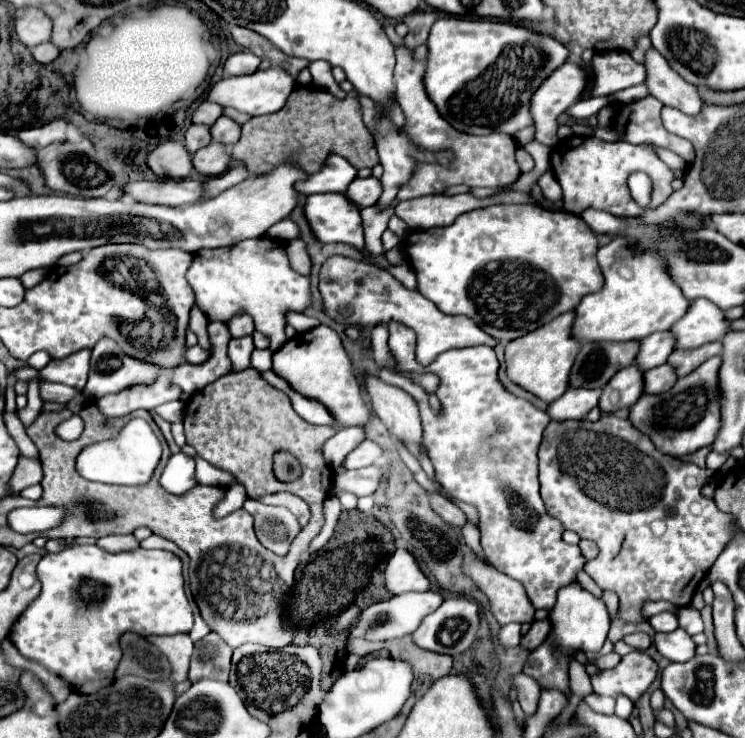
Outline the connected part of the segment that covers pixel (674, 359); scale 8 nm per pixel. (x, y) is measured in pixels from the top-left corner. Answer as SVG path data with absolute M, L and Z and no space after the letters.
M710 342L696 350L674 350L668 356L668 364L674 368L678 378L684 378L692 370L696 370L702 362L706 362L708 358L712 358L720 352L722 352L722 342Z

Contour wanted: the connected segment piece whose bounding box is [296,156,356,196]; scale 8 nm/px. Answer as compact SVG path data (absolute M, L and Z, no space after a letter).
M330 156L324 162L322 170L316 174L308 174L304 182L296 182L296 190L300 194L318 194L318 192L344 192L348 184L356 178L356 168L352 168L344 158Z

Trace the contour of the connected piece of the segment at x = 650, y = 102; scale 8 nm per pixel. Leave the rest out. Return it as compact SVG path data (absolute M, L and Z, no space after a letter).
M648 96L644 100L624 104L620 108L620 114L626 118L625 124L614 124L619 140L626 140L630 144L642 144L652 142L662 148L670 148L678 156L682 156L688 164L694 162L694 148L688 140L668 134L660 122L660 110L662 104Z

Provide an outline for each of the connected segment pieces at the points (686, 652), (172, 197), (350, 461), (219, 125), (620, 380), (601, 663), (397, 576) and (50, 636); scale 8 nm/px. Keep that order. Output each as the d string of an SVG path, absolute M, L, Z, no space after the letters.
M676 628L674 632L668 632L668 634L656 632L654 640L656 640L658 652L672 662L686 662L694 656L696 644L682 628Z
M140 180L130 182L124 192L148 204L168 204L168 206L184 206L202 200L204 186L200 180Z
M364 440L360 446L356 446L344 460L344 468L346 470L356 470L356 468L364 468L364 466L372 466L380 460L382 450L378 444L374 444L372 440Z
M220 116L210 130L212 130L212 142L224 142L226 146L236 144L240 138L240 124L232 122L226 116Z
M628 366L612 376L612 380L602 388L598 402L600 412L616 412L620 408L630 408L642 396L642 374L636 366Z
M612 652L612 654L606 654L594 660L588 659L588 662L589 664L596 665L601 670L610 669L620 662L620 655L616 654L616 652Z
M398 548L396 556L386 562L384 586L392 596L396 596L404 592L426 592L430 582L418 568L414 556L408 550Z
M70 546L58 554L46 554L38 568L42 582L40 596L20 614L10 630L10 642L16 650L66 680L78 694L96 694L114 680L114 670L120 662L120 636L126 632L168 636L190 632L194 618L184 594L180 558L166 550L144 550L110 554L98 546Z

